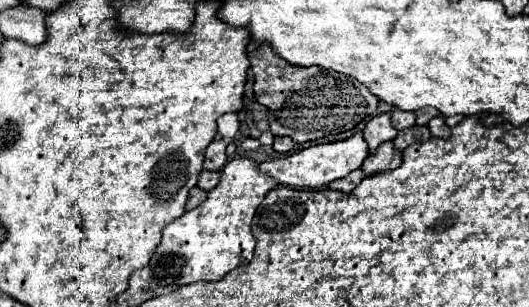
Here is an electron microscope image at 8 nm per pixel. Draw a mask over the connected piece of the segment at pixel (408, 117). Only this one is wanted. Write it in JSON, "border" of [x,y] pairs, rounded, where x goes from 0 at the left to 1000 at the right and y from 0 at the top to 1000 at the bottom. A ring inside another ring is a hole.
{"border":[[[743,352],[743,378],[739,378],[739,391],[743,391],[743,410],[750,417],[750,423],[766,423],[766,417],[777,417],[777,410],[784,410],[784,365],[762,365],[762,358],[754,358],[754,352]]]}

